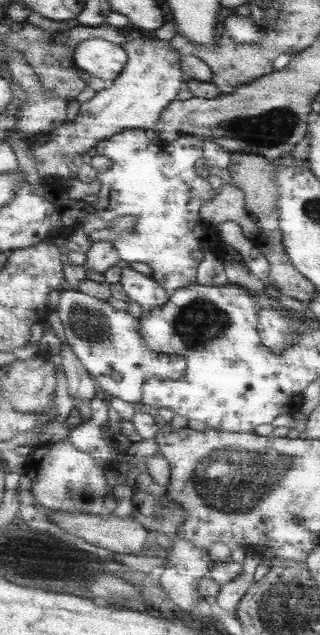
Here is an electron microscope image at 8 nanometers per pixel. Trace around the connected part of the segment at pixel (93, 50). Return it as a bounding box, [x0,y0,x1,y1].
[74,38,129,84]

